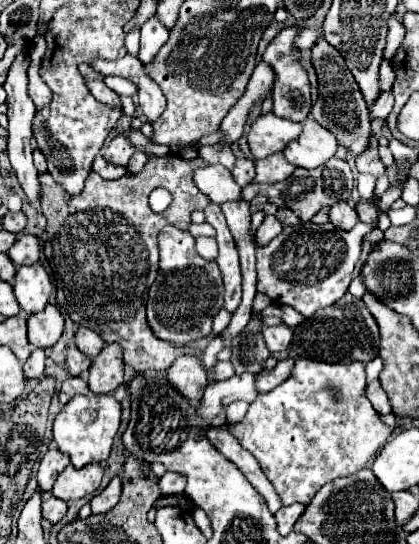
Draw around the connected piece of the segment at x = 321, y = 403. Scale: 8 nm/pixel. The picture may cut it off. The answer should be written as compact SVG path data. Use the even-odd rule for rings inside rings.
M296 358L292 374L286 382L274 388L268 394L258 394L258 398L250 404L246 412L246 420L242 424L230 424L232 436L254 454L262 472L278 490L284 504L310 504L314 494L328 482L354 474L356 470L364 468L366 462L386 444L392 436L392 428L388 428L370 402L362 396L366 386L366 368L364 364L350 362L350 364L326 364L308 358ZM330 384L338 388L338 398L332 400Z

